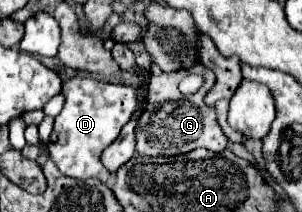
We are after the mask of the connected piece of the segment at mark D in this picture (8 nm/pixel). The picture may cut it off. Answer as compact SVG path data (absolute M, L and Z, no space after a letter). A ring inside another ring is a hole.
M80 76L68 78L62 84L66 102L62 112L56 116L48 142L50 156L62 174L72 178L98 178L102 182L108 182L110 172L102 166L100 152L118 138L122 126L130 122L134 112L144 108L144 102L138 100L140 90L144 90L144 86L96 82L92 78Z

